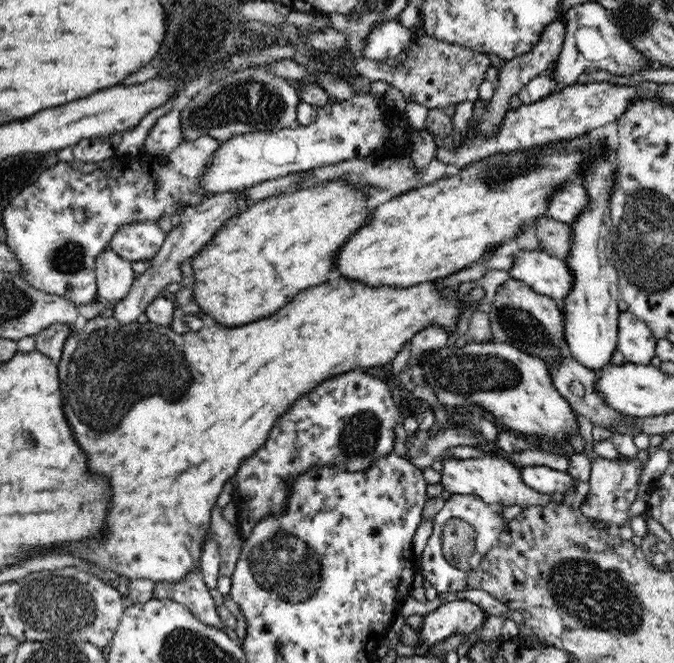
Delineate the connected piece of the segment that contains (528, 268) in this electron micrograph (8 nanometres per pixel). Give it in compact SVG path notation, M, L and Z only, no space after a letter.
M523 250L513 254L512 267L508 271L512 279L527 284L538 294L562 300L573 285L573 276L565 259L544 251Z

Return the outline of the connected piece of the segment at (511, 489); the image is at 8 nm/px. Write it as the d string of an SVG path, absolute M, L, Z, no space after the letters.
M484 455L470 459L453 457L438 460L436 466L441 473L444 490L454 494L473 494L486 503L500 503L502 507L520 505L523 508L532 505L544 506L552 501L548 494L542 494L526 486L521 477L521 469L512 463L494 455Z

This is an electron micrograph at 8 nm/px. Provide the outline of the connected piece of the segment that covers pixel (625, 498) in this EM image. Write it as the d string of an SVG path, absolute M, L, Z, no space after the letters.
M622 455L617 461L604 457L591 460L589 484L590 489L585 501L579 510L585 517L600 522L612 522L614 526L622 526L628 520L628 510L636 500L637 485L642 476L644 464L638 457L625 457Z

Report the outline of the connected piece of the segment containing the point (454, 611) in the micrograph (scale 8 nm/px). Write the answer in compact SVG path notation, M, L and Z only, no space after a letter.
M456 600L442 603L436 610L424 615L422 630L418 632L419 645L444 640L452 634L470 635L488 621L488 613L474 602Z

